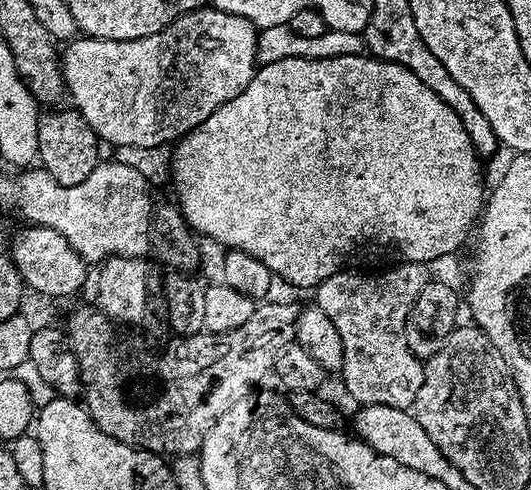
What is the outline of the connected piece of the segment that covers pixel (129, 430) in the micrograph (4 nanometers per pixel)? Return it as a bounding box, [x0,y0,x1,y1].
[66,301,301,455]

